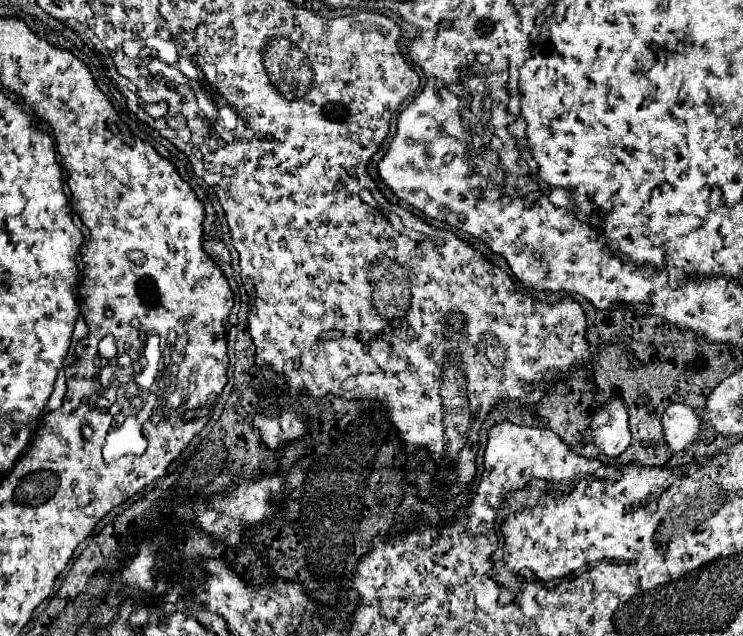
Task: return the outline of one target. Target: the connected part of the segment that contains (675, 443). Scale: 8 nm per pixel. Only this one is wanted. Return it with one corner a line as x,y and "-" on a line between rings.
670,403
662,415
662,427
664,427
664,439
670,445
672,451
684,451
698,431
698,419
694,419
694,411
684,403

